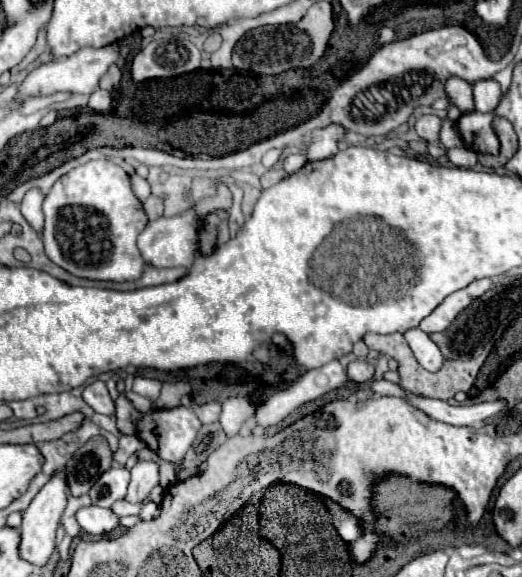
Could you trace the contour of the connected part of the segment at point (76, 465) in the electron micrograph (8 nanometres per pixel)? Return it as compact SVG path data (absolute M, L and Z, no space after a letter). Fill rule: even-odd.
M105 437L89 439L81 449L77 449L65 465L65 479L69 493L81 497L89 493L101 473L111 467L111 449Z

